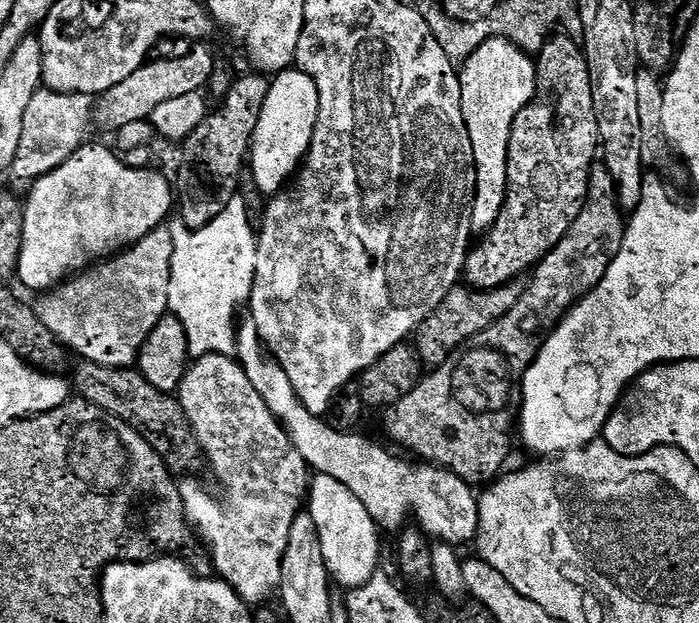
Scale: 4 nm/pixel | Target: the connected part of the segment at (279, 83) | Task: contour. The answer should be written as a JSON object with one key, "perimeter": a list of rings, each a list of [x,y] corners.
{"perimeter":[[[293,66],[271,77],[266,102],[262,106],[262,118],[252,135],[250,171],[258,190],[271,198],[295,177],[308,154],[314,138],[314,126],[318,122],[318,86],[299,68]]]}

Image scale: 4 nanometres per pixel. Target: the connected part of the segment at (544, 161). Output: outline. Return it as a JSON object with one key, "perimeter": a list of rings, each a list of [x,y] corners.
{"perimeter":[[[557,31],[549,36],[536,60],[536,96],[512,123],[506,149],[504,205],[494,226],[483,233],[481,240],[484,241],[468,253],[462,273],[467,287],[487,290],[519,281],[523,272],[531,273],[544,256],[562,242],[588,197],[588,176],[592,173],[592,165],[597,163],[599,148],[598,118],[594,114],[588,60],[577,37]]]}

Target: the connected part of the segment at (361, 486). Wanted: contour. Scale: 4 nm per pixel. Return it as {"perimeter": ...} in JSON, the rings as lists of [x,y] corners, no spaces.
{"perimeter":[[[251,318],[239,325],[235,359],[244,367],[246,378],[254,382],[254,390],[258,390],[272,415],[283,425],[292,445],[298,454],[302,454],[309,469],[342,482],[342,486],[346,486],[346,490],[350,490],[350,494],[366,506],[370,518],[374,518],[385,533],[399,533],[409,523],[408,515],[413,512],[416,515],[415,523],[433,541],[453,546],[461,546],[467,540],[468,543],[475,541],[480,521],[480,501],[473,485],[428,462],[407,464],[391,456],[382,445],[352,432],[338,432],[331,423],[305,410],[296,397],[296,391],[290,386],[290,380],[266,351]]]}

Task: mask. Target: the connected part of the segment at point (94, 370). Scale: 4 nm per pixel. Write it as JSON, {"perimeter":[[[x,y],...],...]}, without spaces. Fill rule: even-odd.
{"perimeter":[[[80,360],[77,365],[76,373],[70,376],[70,380],[79,399],[106,410],[109,416],[118,418],[136,432],[141,432],[150,447],[164,457],[175,471],[177,468],[184,472],[195,466],[196,459],[201,459],[200,443],[192,433],[175,395],[160,392],[150,382],[146,382],[144,375],[135,367],[107,368],[89,360]]]}

